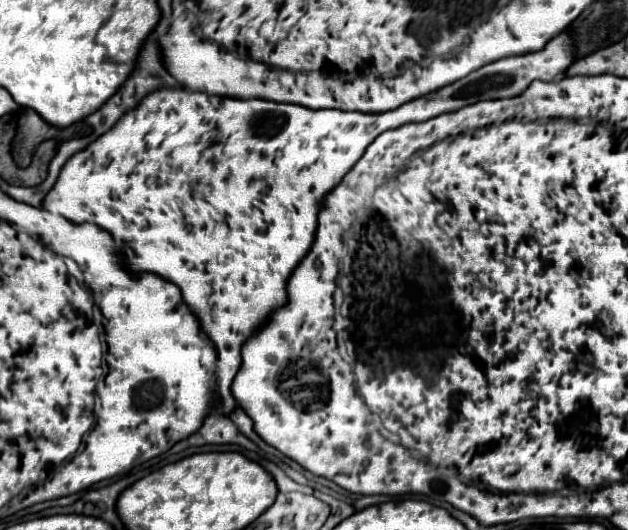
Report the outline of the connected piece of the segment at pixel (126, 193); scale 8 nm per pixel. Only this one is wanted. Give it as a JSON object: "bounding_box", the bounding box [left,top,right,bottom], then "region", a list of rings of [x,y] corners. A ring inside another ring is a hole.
{"bounding_box":[42,33,574,413],"region":[[[560,33],[540,51],[498,59],[426,97],[418,97],[390,113],[374,115],[338,109],[314,111],[292,103],[218,97],[186,89],[158,89],[144,97],[134,111],[126,113],[114,129],[68,159],[42,207],[74,223],[96,223],[104,227],[134,251],[126,261],[128,269],[134,273],[156,273],[180,287],[184,301],[202,323],[202,331],[218,349],[216,375],[220,383],[220,403],[224,413],[230,413],[236,405],[230,385],[240,367],[238,355],[242,343],[276,307],[286,303],[286,279],[314,241],[318,203],[342,181],[366,147],[380,133],[404,123],[428,121],[484,99],[520,95],[534,79],[556,81],[572,61],[574,49],[570,39],[566,33]]]}

